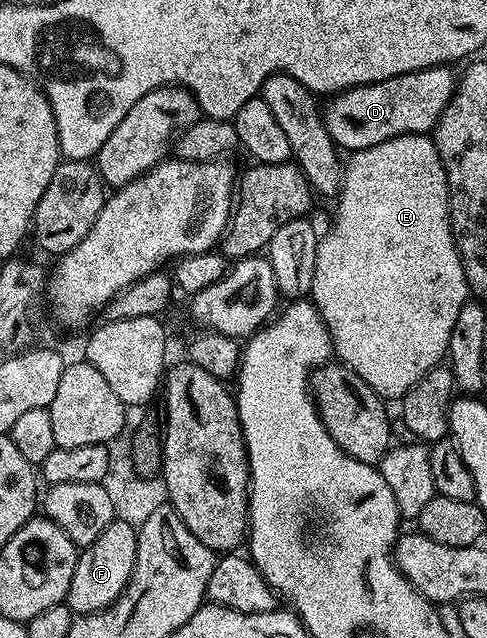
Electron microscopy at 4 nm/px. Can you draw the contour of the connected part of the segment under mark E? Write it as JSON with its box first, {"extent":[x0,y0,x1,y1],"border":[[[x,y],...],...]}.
{"extent":[311,133,471,402],"border":[[[408,133],[399,135],[395,139],[387,139],[375,147],[356,150],[348,158],[343,169],[341,192],[336,198],[337,214],[333,217],[333,226],[329,234],[322,236],[317,242],[317,258],[315,259],[315,275],[311,300],[319,311],[323,323],[333,340],[333,351],[336,360],[350,369],[359,379],[367,383],[368,387],[386,402],[404,397],[421,378],[433,368],[442,364],[443,358],[449,351],[451,331],[455,327],[455,319],[459,319],[459,311],[467,304],[471,297],[471,290],[457,244],[453,238],[453,224],[449,221],[449,184],[443,163],[439,159],[439,151],[433,146],[432,136],[423,133]]]}

